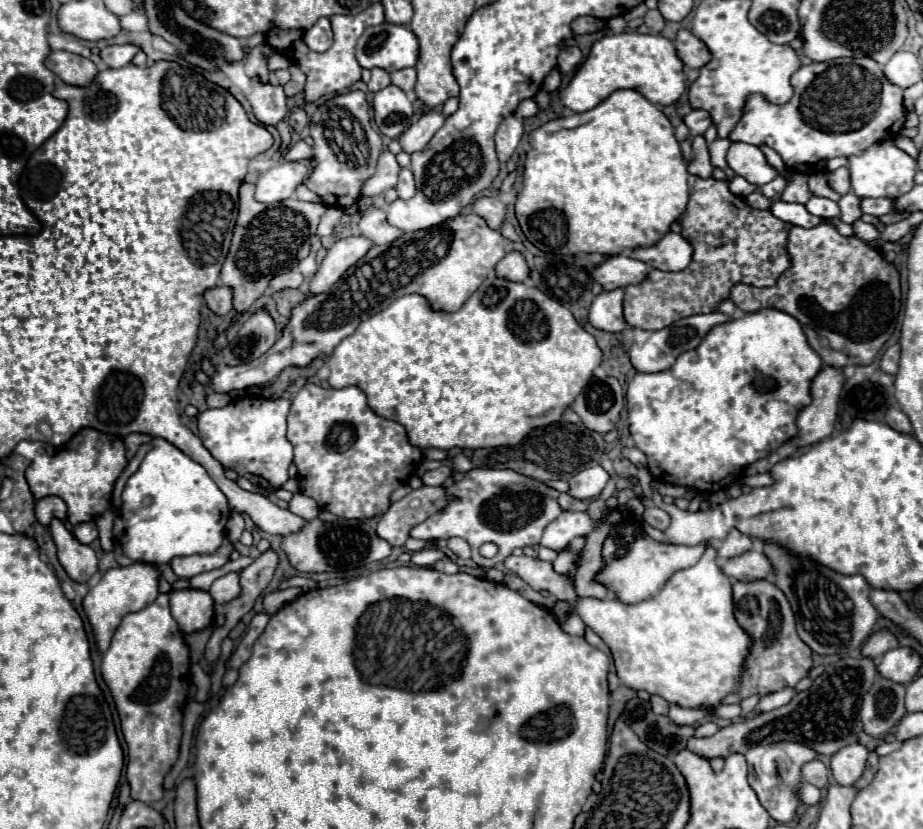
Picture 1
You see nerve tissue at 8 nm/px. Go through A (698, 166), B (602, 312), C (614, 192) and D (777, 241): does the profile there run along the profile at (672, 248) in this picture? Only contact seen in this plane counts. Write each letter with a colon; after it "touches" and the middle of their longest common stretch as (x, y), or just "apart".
A: apart
B: apart
C: touches (649, 245)
D: touches (687, 265)

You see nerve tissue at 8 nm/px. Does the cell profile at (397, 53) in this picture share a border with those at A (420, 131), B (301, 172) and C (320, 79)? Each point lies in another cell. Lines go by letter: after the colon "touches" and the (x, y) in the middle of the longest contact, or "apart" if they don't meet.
A: apart
B: apart
C: touches (357, 41)

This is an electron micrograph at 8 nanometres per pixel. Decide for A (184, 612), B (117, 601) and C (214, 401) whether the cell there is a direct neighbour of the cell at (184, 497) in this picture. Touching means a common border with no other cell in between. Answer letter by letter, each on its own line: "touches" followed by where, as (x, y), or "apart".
A: apart
B: touches (144, 561)
C: apart

